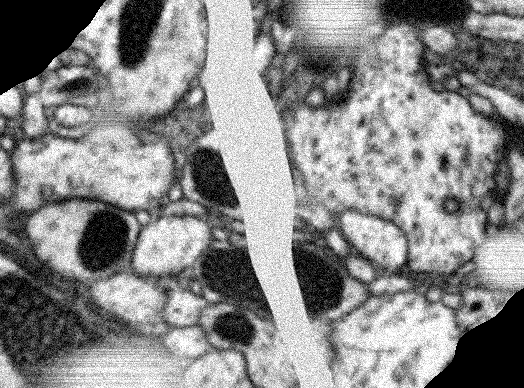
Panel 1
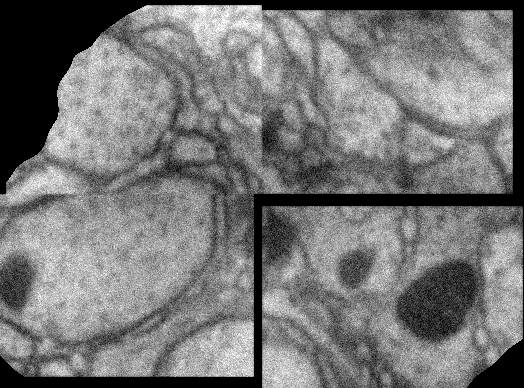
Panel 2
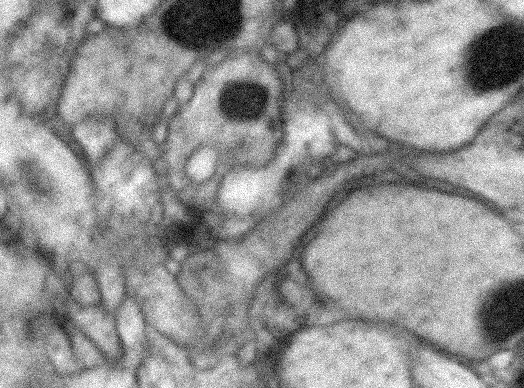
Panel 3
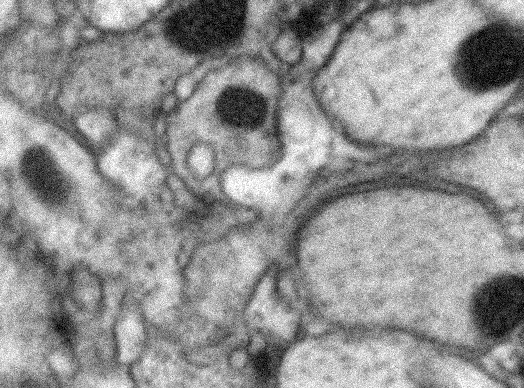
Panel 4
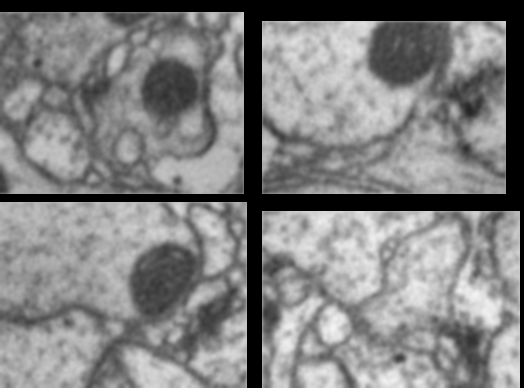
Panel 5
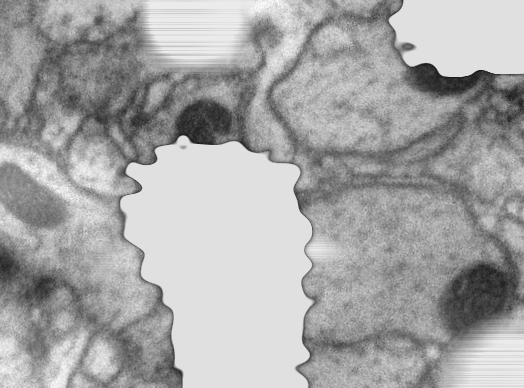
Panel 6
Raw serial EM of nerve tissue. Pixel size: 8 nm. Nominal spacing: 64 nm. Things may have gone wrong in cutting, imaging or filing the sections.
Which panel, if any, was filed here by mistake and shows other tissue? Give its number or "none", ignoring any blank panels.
1

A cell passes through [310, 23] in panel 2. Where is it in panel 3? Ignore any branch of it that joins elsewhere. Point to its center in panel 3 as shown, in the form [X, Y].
[100, 324]

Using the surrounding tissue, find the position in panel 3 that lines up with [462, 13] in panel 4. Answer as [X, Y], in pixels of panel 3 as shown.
[465, 15]

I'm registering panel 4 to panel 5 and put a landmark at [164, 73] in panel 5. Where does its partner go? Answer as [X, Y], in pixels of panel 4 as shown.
[234, 98]

